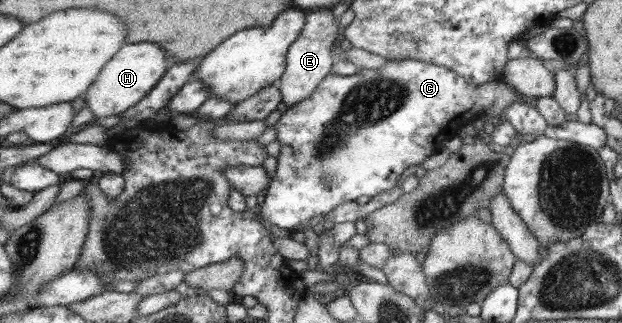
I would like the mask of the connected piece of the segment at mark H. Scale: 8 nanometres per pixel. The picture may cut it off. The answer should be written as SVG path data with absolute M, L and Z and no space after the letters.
M155 43L125 45L96 75L95 81L88 87L89 91L84 93L86 106L95 119L120 115L139 103L160 82L169 67L168 53L163 53L163 49Z

